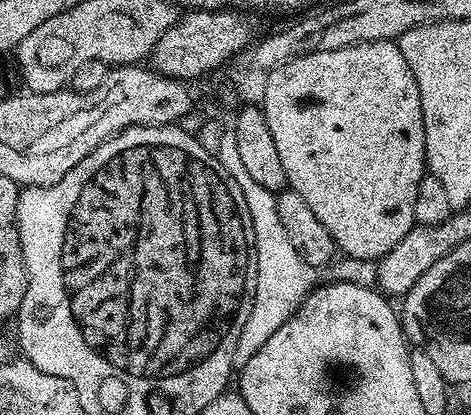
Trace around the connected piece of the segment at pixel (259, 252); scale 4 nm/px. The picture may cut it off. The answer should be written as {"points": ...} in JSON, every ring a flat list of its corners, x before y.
{"points":[[242,169,234,172,237,185,245,197,245,205,249,205,249,217,253,221,253,237,255,238,255,264,257,273,255,274,255,296,253,297,253,309,249,313,245,326,241,329,241,337,237,337,237,349,235,350,235,363,242,365,289,321,289,317,295,314,295,311,307,296,320,286,321,275,320,268,309,265,293,249,293,241,285,233,285,225,281,225,281,217,277,217,276,192,265,189,249,173]]}

